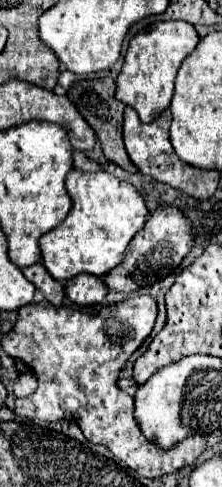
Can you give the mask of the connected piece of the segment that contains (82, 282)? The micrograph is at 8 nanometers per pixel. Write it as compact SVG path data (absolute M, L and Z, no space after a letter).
M81 274L75 276L73 280L65 282L65 292L67 296L79 304L79 306L89 306L89 304L99 304L105 300L109 288L105 286L101 276L89 276Z

